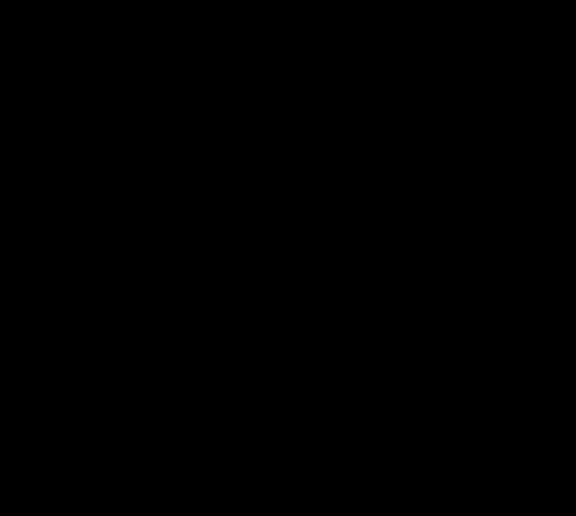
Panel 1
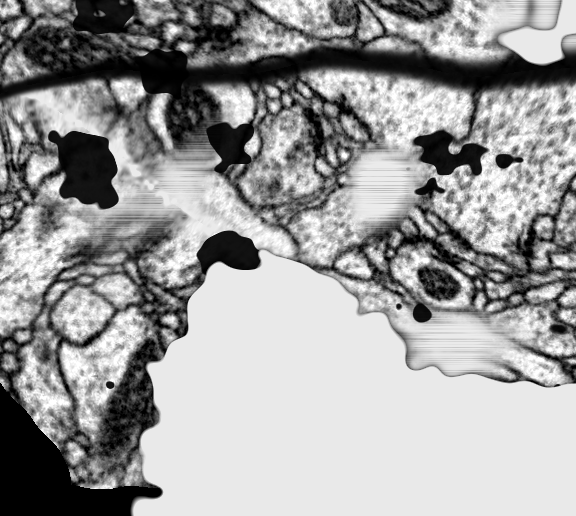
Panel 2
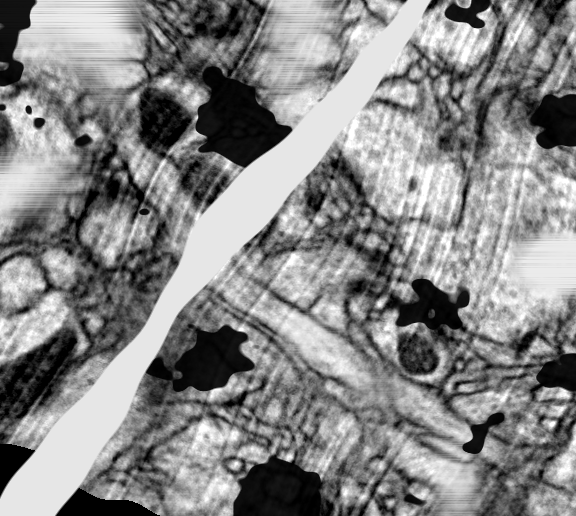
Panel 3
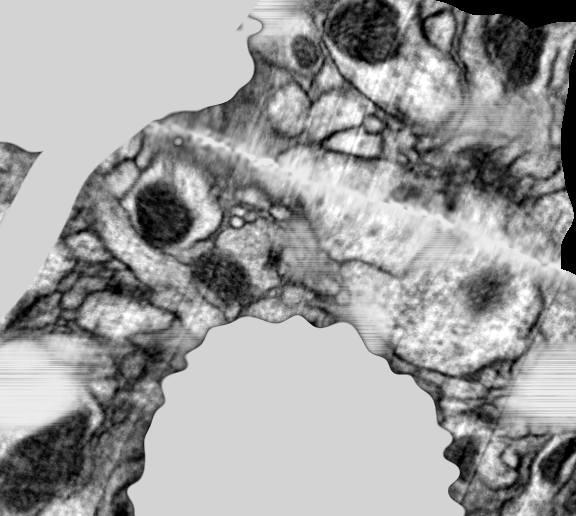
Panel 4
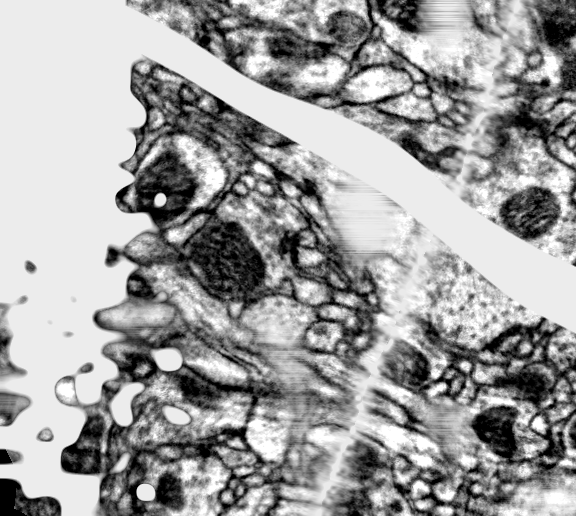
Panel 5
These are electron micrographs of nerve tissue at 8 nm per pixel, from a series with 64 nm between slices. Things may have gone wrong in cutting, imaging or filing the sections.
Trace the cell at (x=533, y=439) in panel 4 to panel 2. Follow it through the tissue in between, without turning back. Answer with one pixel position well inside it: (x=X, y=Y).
(x=575, y=318)

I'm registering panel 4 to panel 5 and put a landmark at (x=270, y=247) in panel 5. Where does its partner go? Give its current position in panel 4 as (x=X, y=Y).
(x=260, y=266)

